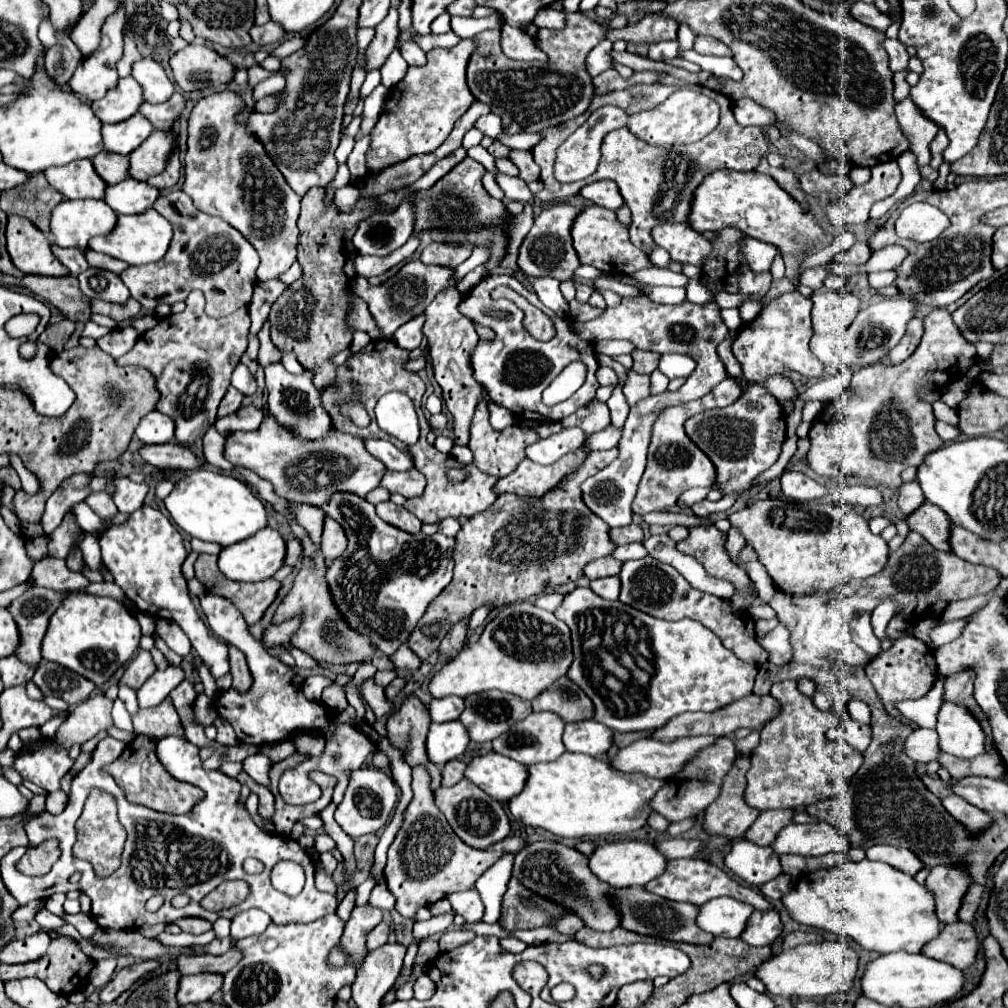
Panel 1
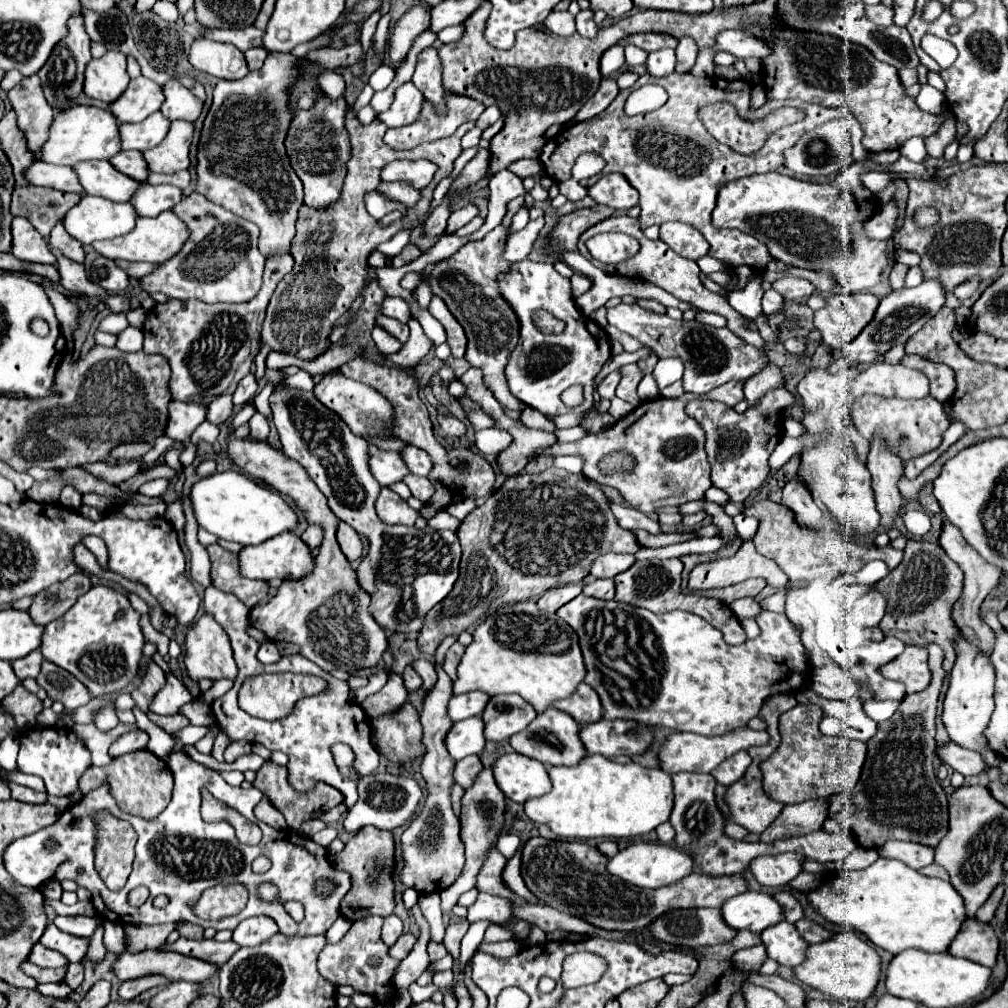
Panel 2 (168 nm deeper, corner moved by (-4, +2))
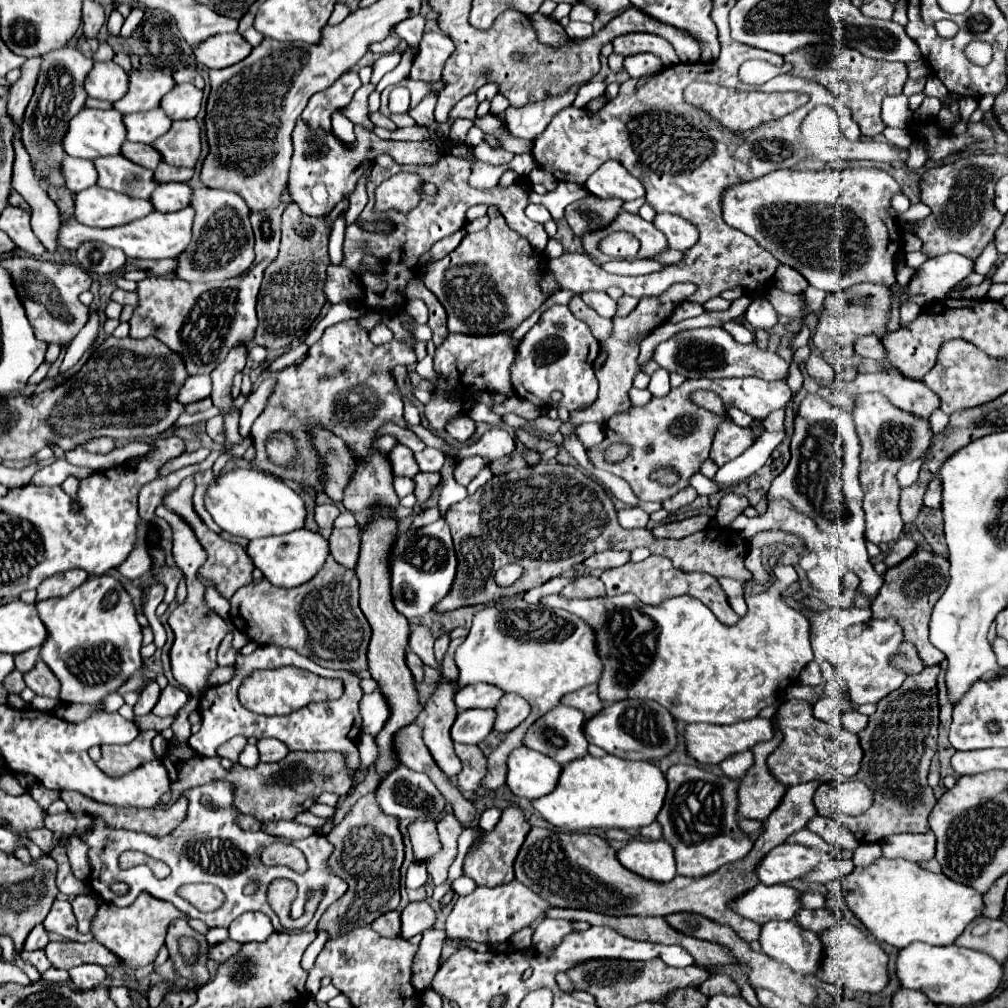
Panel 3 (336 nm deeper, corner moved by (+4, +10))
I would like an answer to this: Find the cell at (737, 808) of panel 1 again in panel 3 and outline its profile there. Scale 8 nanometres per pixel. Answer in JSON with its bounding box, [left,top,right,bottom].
[739,730,787,820]

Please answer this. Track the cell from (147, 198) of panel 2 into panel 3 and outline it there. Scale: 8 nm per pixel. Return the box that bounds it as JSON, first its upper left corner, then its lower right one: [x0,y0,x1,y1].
[151,182,193,212]

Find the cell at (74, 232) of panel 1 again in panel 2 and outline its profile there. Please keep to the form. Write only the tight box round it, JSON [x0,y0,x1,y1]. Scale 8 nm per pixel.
[63,196,137,244]

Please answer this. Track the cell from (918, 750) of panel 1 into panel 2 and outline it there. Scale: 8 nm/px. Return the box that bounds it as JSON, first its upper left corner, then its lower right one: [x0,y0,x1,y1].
[935,742,987,776]

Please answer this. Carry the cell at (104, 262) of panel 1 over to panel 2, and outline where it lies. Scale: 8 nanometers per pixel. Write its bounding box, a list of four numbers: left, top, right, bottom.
[115,260,155,280]

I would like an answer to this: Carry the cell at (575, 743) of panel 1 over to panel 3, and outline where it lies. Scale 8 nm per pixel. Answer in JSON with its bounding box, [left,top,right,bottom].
[585,700,677,760]

